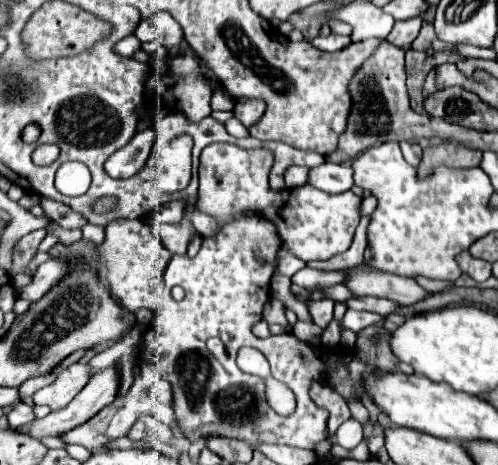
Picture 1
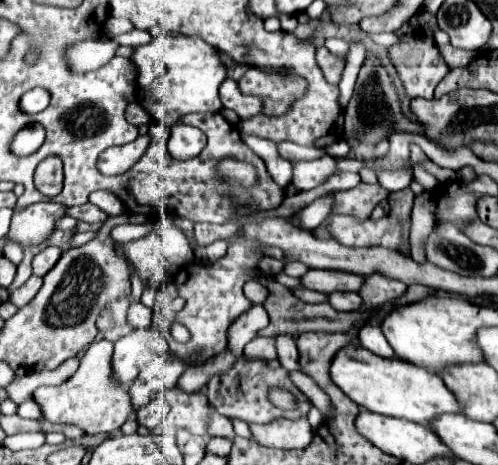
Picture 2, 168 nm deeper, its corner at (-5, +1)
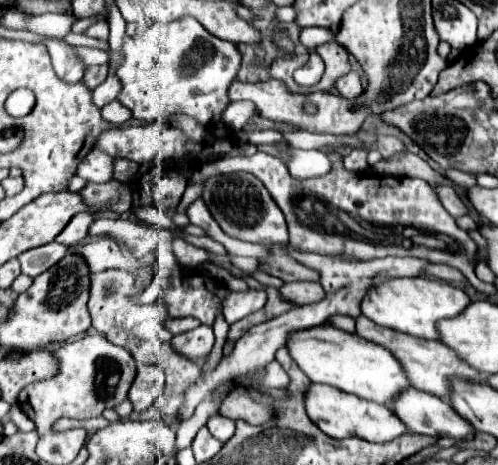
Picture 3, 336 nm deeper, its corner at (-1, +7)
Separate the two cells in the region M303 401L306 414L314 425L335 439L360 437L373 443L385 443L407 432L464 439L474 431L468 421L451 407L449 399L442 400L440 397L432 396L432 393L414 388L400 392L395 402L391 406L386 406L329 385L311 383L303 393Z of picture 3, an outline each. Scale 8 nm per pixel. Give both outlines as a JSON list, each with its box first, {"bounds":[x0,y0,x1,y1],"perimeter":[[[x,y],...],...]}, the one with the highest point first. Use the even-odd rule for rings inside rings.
[{"bounds":[303,383,408,443],"perimeter":[[[311,383],[303,393],[303,401],[306,414],[314,425],[335,439],[360,437],[373,443],[385,443],[408,432],[404,422],[395,415],[391,406],[362,399],[329,385]]]},{"bounds":[391,389,474,439],"perimeter":[[[419,389],[400,392],[391,408],[411,433],[464,439],[474,431],[451,407],[449,399],[442,400]]]}]

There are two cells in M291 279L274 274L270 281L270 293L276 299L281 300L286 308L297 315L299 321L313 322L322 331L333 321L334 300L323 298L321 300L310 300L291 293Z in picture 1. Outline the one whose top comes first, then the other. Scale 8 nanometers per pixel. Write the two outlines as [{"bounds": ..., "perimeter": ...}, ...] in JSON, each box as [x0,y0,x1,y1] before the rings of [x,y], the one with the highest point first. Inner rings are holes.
[{"bounds":[270,274,312,322],"perimeter":[[[274,274],[270,281],[270,293],[275,296],[276,299],[281,300],[286,308],[295,313],[299,321],[312,322],[312,317],[309,315],[306,304],[299,301],[298,298],[291,293],[291,283],[290,278]]]},{"bounds":[296,296,335,331],"perimeter":[[[296,296],[299,301],[305,303],[309,315],[312,317],[312,322],[315,323],[322,331],[329,326],[329,323],[333,321],[333,308],[335,306],[334,300],[329,298],[323,298],[321,300],[310,300],[309,298],[302,298],[301,296]]]}]

